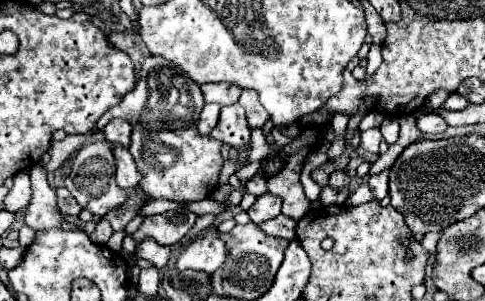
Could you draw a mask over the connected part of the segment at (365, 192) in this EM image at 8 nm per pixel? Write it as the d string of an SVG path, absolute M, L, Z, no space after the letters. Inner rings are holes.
M364 182L364 184L360 184L360 188L356 188L356 190L354 190L354 192L348 196L346 204L356 206L356 204L364 204L364 202L368 202L370 198L374 198L374 194L372 194L370 186Z

